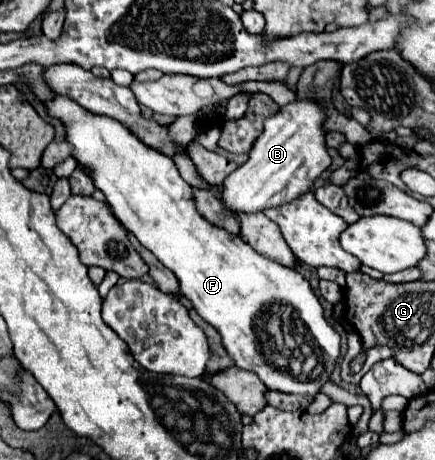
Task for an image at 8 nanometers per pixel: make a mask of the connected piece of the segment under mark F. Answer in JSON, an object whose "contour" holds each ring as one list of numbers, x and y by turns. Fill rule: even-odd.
{"contour":[[62,95,48,103,48,115,64,121,66,139,74,147,74,159,78,159,86,169,92,171,94,185,106,195,106,203,114,217,128,231,132,231,136,239,158,257,162,265,166,265,176,275,180,283,180,293,192,303,198,315,220,333,222,345,226,353,230,353,234,365,238,369,256,373,270,391,302,397,314,397,316,393,320,393,322,385,330,381,340,359,340,335,326,323,322,305,310,289,310,283,298,271,256,253,238,235,232,235,202,219,194,207,192,187,180,177,174,161,144,145,120,121,114,121,112,117,94,115],[254,325,264,325,266,333,272,335,276,349,280,349,290,361,288,369,280,369,266,361]]}

